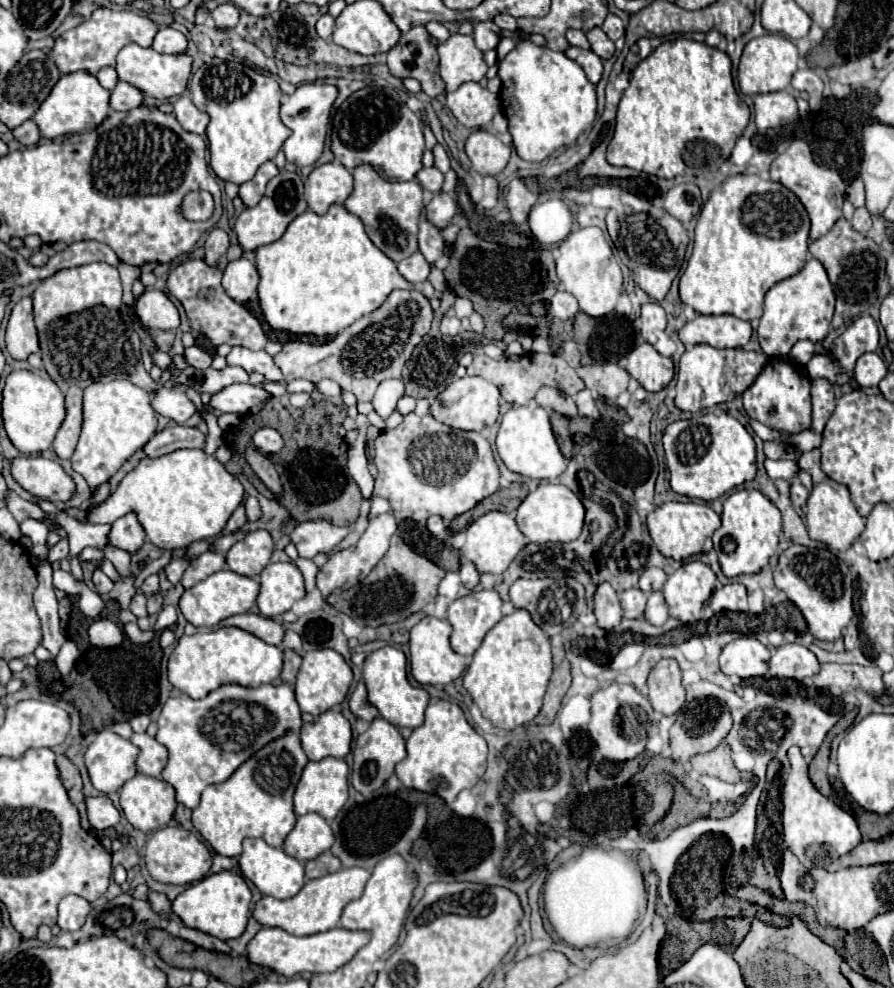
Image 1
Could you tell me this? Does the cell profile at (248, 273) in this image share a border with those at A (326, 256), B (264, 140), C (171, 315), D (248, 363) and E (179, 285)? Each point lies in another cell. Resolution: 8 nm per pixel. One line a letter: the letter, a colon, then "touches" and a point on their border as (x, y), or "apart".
A: touches (259, 278)
B: apart
C: apart
D: apart
E: touches (226, 292)

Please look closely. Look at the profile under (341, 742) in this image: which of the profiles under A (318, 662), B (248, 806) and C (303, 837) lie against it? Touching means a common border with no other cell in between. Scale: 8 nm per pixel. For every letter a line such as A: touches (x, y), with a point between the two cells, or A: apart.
A: touches (326, 710)
B: touches (302, 748)
C: apart

